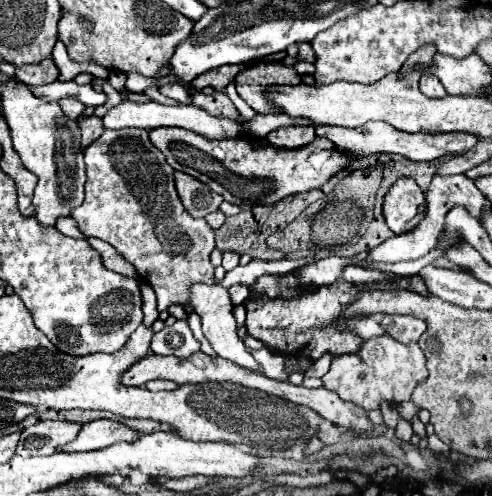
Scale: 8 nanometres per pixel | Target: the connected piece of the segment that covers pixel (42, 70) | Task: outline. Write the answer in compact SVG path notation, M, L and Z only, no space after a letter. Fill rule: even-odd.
M40 62L16 68L16 76L28 86L42 86L58 82L58 68L54 62Z

